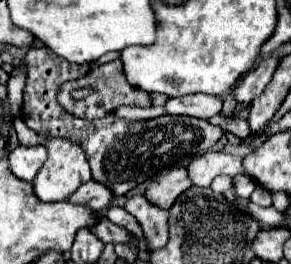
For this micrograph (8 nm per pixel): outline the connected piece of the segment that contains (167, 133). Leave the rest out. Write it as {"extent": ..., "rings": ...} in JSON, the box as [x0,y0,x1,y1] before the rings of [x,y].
{"extent":[23,49,223,197],"rings":[[[31,49],[25,55],[23,65],[27,69],[27,83],[25,83],[25,95],[23,95],[25,125],[39,135],[69,139],[79,147],[83,147],[91,165],[93,179],[109,187],[115,197],[125,195],[129,189],[155,177],[157,171],[159,173],[165,171],[179,159],[197,157],[205,153],[223,135],[223,129],[211,125],[205,119],[177,117],[177,115],[163,115],[157,119],[133,123],[109,113],[107,117],[95,119],[95,123],[89,125],[87,119],[79,119],[71,113],[65,113],[65,109],[59,105],[55,97],[59,93],[59,87],[65,81],[83,77],[91,69],[91,63],[75,65],[75,63],[63,61],[61,57],[57,57],[47,49]]]}

